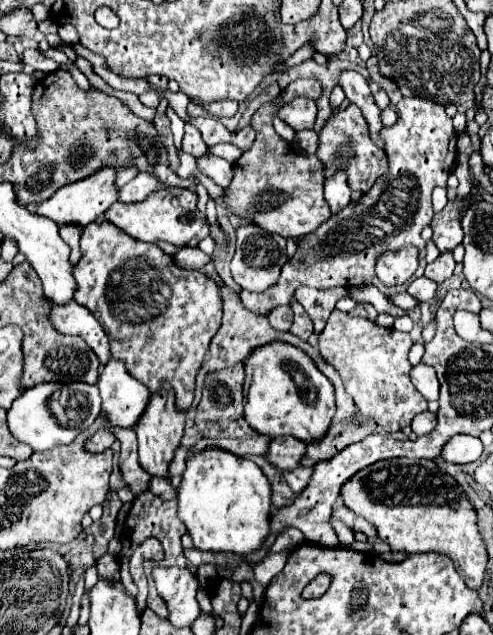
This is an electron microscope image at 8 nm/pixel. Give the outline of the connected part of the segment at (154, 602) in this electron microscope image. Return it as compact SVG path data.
M150 581L150 595L148 595L148 607L160 615L162 619L168 619L168 607L164 607L164 599L160 599L156 587L154 587L154 581Z

